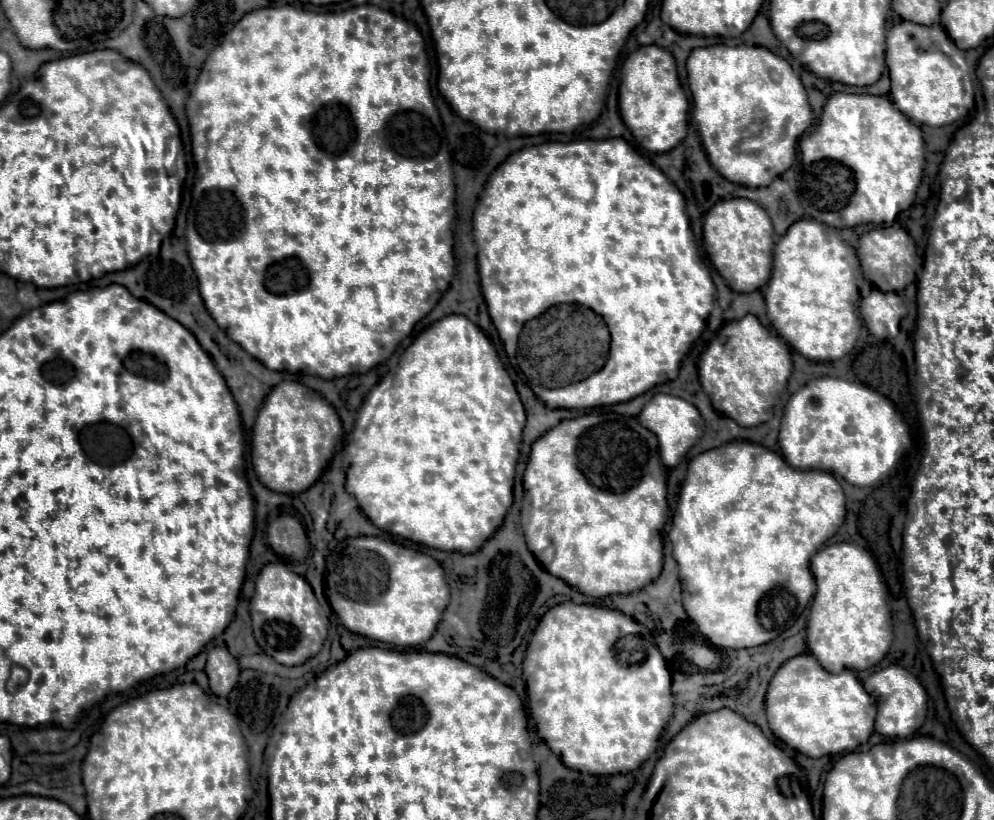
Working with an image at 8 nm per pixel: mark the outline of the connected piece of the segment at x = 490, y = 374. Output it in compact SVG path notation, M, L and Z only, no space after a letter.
M448 315L404 351L394 385L388 389L384 389L384 383L376 385L358 409L356 425L343 449L350 459L346 491L356 497L360 509L380 529L440 551L476 553L502 525L512 505L514 469L524 423L526 413L516 387L491 341L468 317Z

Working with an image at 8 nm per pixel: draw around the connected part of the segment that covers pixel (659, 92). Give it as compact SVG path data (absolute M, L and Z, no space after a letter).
M658 45L636 49L622 65L620 115L646 151L666 153L674 149L688 131L688 99L678 81L676 63L670 51Z

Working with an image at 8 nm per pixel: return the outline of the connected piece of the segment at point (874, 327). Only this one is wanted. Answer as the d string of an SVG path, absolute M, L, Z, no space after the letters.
M874 289L866 299L860 301L860 313L874 337L890 339L898 335L900 321L906 315L906 305L896 293Z

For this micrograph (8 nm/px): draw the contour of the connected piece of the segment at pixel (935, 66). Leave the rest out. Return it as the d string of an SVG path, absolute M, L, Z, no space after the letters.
M910 21L896 23L886 33L886 65L892 79L890 99L892 103L914 123L930 125L930 127L942 127L950 125L958 119L962 119L972 107L974 107L974 93L968 85L968 73L966 73L966 61L960 49L952 45L952 39L940 25L912 25Z

